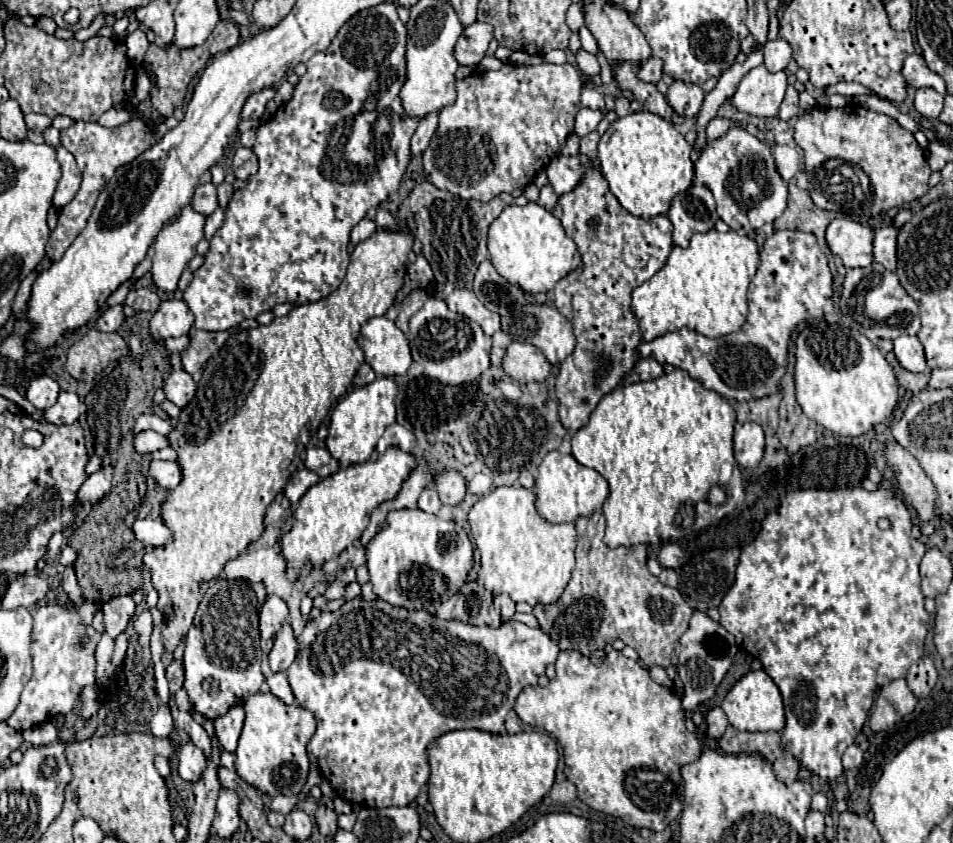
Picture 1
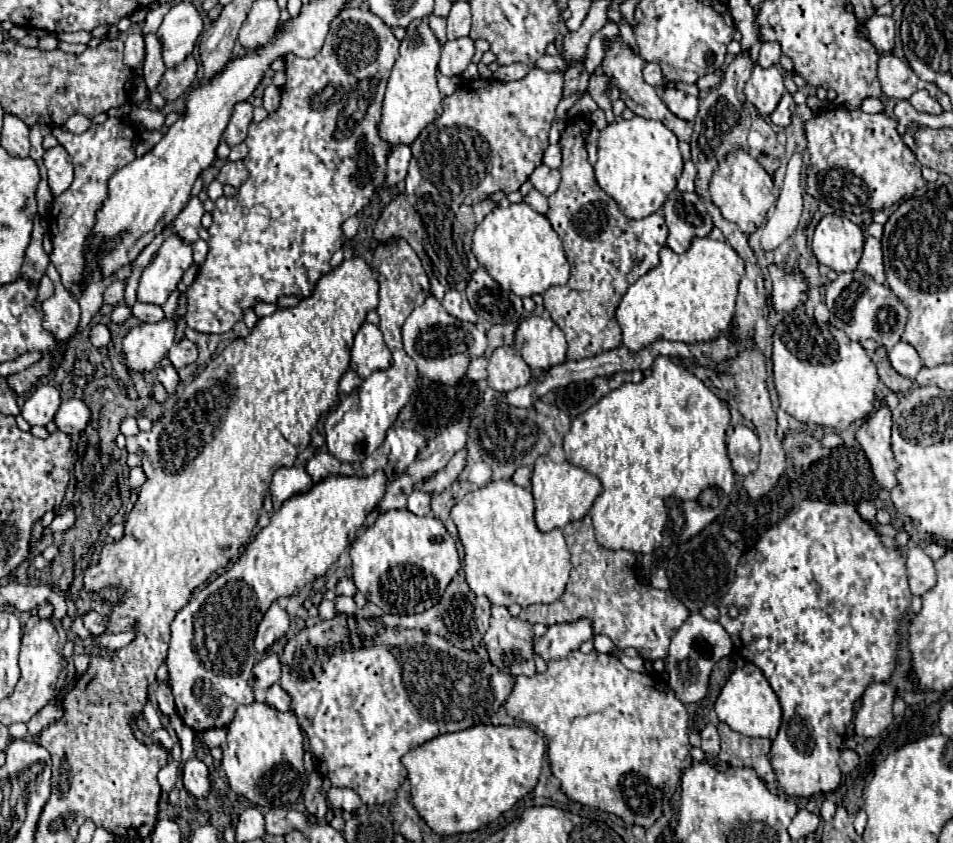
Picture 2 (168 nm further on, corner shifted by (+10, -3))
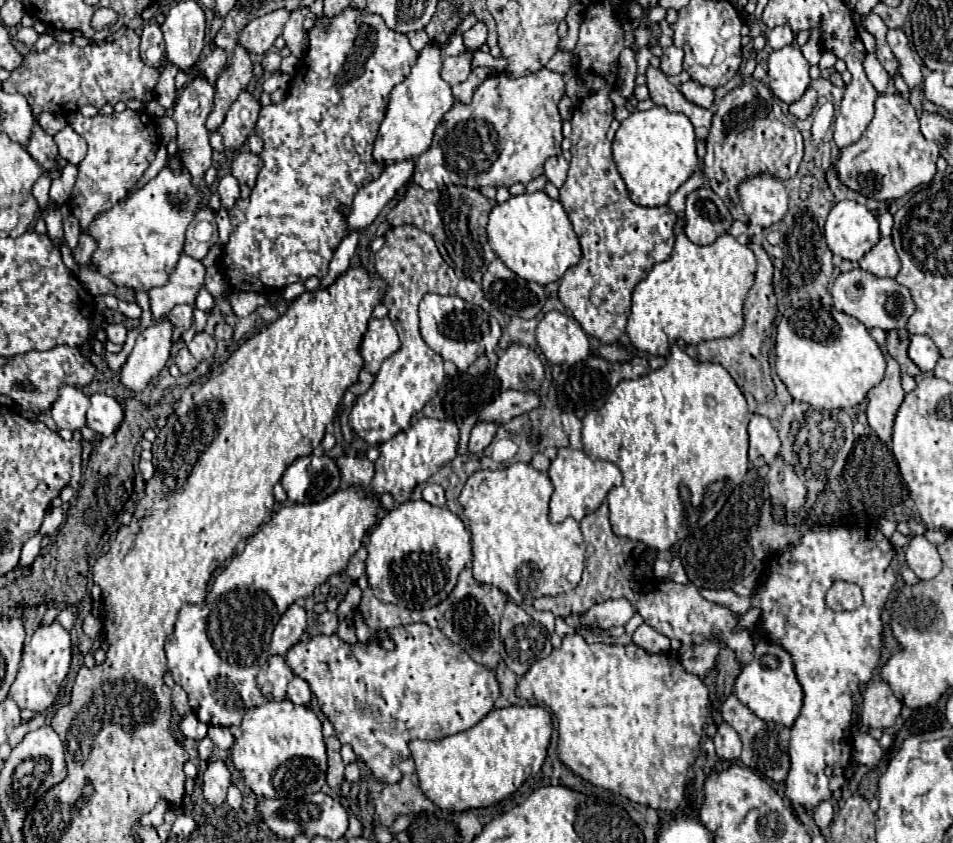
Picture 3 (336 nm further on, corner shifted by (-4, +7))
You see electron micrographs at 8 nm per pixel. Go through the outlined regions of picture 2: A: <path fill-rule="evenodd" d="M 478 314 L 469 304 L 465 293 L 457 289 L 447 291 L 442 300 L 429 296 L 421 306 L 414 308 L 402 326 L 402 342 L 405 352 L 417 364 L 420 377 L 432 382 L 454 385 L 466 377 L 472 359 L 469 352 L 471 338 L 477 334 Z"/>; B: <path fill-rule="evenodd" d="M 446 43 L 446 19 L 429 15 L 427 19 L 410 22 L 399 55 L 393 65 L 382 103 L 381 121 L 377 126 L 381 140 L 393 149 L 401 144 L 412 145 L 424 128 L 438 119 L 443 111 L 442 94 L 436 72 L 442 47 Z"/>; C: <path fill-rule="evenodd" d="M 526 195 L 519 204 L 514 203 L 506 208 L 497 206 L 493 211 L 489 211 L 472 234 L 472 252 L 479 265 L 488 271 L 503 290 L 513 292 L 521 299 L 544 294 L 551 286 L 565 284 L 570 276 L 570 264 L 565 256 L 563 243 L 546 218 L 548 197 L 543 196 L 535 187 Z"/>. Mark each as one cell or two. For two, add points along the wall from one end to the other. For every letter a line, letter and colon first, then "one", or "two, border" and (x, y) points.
A: two, border (440, 301), (439, 303), (442, 307), (454, 317), (474, 323)
B: two, border (427, 19), (432, 34), (442, 46)
C: two, border (524, 201), (535, 210), (545, 215)

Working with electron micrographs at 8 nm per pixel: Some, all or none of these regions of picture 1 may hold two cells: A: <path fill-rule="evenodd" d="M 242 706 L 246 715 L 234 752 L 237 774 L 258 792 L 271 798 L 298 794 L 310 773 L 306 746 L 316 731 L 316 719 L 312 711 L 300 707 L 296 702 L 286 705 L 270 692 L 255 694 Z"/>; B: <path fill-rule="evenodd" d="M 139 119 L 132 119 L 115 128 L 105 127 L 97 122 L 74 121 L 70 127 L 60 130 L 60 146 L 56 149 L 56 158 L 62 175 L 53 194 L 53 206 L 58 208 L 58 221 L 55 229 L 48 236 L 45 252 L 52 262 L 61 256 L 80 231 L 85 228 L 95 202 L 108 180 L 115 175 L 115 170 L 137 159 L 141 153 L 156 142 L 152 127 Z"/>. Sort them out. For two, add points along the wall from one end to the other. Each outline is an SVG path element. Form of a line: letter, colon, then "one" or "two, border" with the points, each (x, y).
A: one
B: two, border (60, 146), (63, 146), (74, 158), (80, 170), (81, 179), (74, 196), (58, 210)

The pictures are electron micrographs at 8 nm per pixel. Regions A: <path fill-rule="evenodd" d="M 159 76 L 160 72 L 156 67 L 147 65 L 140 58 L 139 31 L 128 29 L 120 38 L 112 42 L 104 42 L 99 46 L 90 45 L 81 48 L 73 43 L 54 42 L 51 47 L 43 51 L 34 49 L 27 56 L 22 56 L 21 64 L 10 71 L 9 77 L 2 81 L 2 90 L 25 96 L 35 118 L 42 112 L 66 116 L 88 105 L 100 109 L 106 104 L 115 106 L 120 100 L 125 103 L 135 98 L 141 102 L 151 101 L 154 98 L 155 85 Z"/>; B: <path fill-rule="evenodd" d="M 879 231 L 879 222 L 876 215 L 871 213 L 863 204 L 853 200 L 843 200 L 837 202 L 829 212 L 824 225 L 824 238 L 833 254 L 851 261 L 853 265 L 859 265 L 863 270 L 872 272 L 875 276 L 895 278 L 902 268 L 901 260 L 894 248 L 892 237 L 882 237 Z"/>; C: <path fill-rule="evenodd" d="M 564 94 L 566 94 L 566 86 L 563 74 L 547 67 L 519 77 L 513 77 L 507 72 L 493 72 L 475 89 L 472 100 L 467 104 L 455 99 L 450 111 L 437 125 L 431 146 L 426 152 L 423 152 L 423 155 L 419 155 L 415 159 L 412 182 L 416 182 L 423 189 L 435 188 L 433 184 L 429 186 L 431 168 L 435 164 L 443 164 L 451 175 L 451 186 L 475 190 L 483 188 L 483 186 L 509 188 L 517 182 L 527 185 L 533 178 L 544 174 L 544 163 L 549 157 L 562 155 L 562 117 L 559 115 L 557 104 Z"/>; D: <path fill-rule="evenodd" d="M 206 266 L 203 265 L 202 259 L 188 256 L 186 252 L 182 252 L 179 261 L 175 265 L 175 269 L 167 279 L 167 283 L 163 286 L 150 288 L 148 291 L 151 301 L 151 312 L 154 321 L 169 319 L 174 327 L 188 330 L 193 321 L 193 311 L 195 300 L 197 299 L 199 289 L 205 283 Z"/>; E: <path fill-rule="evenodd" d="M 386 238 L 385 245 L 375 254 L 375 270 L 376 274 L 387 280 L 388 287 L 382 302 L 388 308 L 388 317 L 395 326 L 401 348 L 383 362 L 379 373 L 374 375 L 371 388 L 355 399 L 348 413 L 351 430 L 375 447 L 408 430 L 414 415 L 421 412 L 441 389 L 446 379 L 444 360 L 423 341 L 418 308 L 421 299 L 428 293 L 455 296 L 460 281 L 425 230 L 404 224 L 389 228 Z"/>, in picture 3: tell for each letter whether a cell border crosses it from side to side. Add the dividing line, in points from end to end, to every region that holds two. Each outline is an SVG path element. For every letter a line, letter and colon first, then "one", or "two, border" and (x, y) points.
A: one
B: two, border (881, 236), (868, 250), (858, 264)
C: one
D: two, border (192, 307), (187, 303), (177, 304), (166, 314), (166, 318)
E: one

